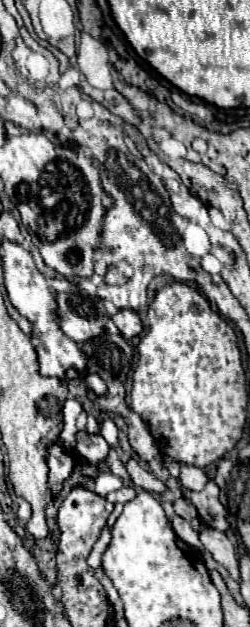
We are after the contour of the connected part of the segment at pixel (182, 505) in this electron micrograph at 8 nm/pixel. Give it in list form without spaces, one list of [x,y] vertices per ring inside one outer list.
[[[176,499],[174,501],[174,509],[176,509],[176,513],[182,517],[182,519],[186,519],[186,521],[190,521],[190,519],[194,519],[196,517],[196,509],[192,507],[192,503],[188,501],[188,499]]]

